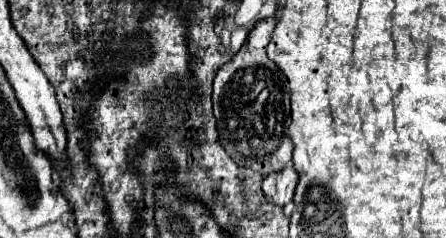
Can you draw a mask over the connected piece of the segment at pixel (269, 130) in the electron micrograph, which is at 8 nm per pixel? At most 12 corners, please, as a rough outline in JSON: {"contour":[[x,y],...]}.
{"contour":[[259,20],[213,82],[221,146],[267,202],[297,186],[291,90]]}

